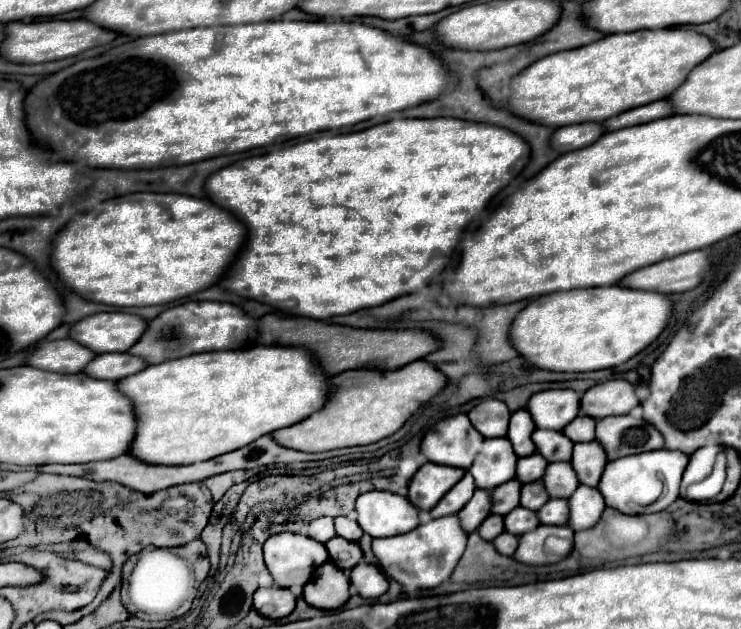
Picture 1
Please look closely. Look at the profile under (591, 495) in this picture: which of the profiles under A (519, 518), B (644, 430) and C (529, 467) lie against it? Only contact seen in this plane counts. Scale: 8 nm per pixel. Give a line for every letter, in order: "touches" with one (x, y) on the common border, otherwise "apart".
A: apart
B: apart
C: apart

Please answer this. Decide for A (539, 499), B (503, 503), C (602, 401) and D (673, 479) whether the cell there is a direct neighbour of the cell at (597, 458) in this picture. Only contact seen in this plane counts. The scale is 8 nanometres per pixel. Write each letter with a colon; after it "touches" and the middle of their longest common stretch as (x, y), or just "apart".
A: apart
B: apart
C: apart
D: touches (603, 473)

